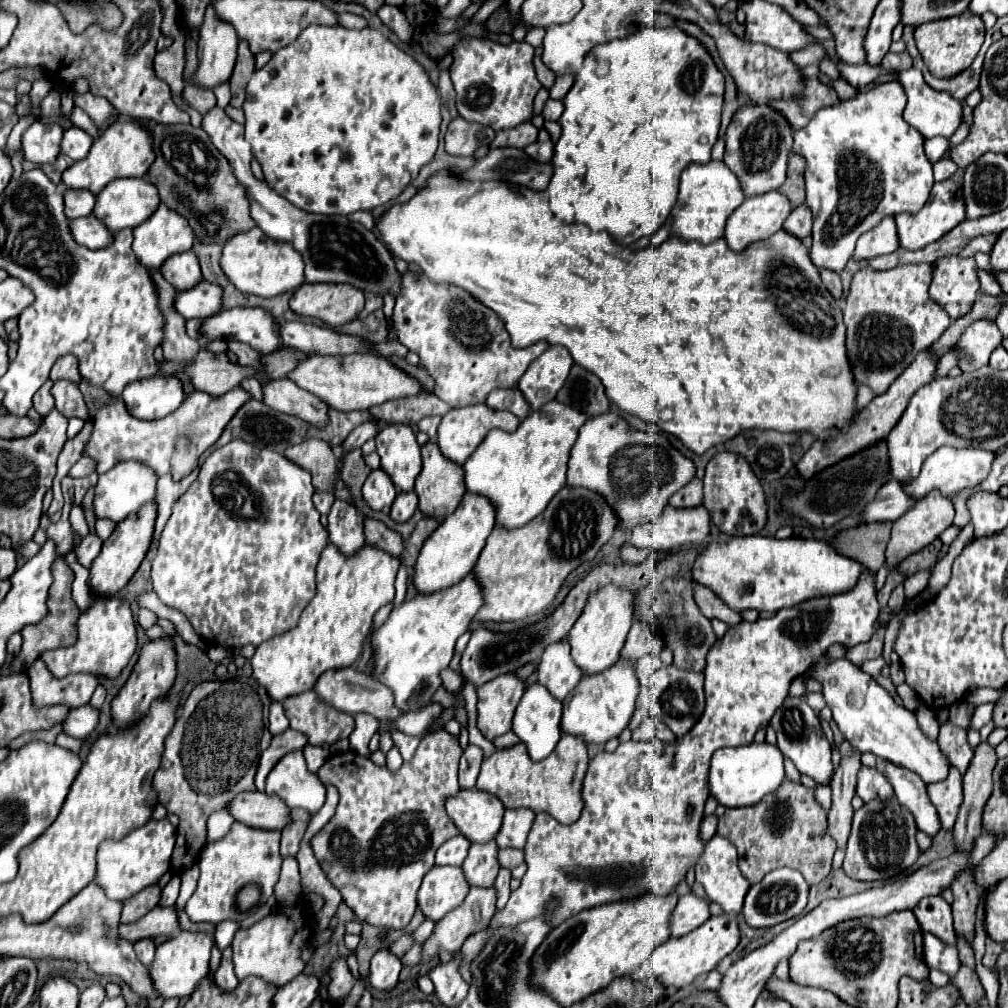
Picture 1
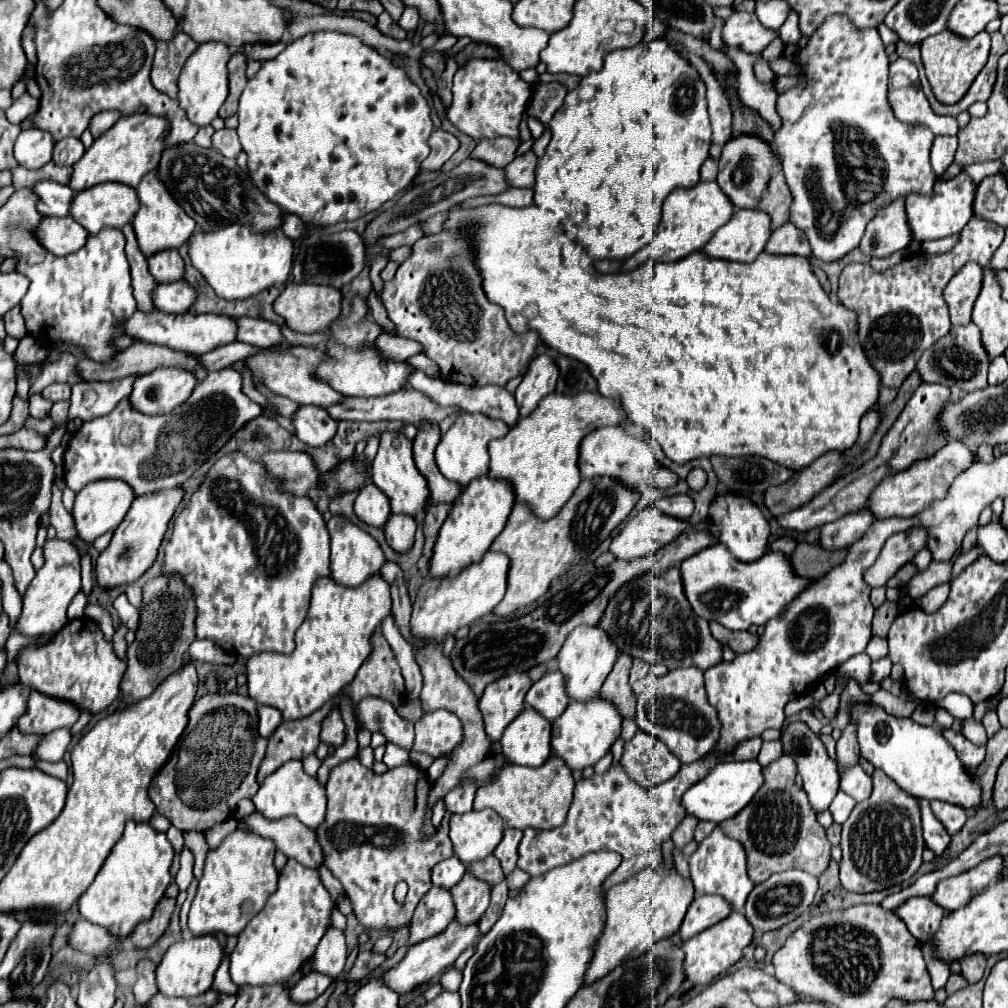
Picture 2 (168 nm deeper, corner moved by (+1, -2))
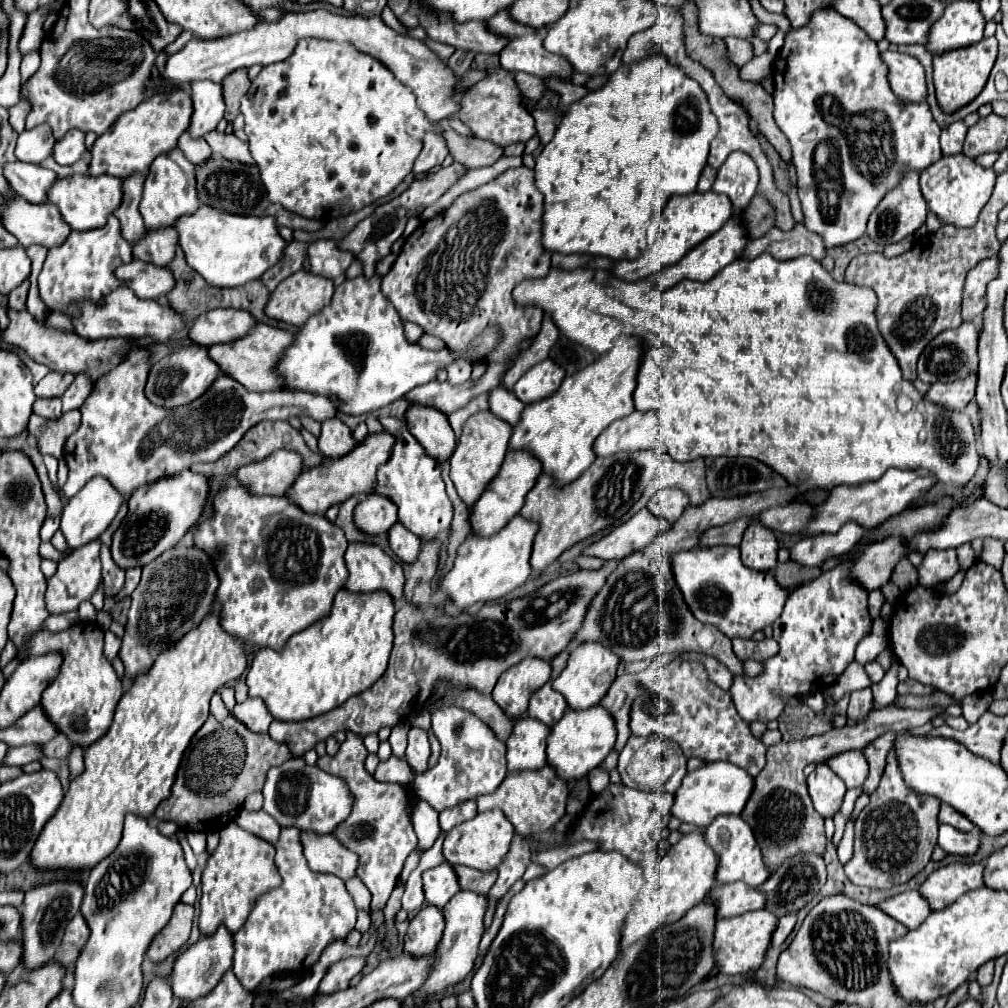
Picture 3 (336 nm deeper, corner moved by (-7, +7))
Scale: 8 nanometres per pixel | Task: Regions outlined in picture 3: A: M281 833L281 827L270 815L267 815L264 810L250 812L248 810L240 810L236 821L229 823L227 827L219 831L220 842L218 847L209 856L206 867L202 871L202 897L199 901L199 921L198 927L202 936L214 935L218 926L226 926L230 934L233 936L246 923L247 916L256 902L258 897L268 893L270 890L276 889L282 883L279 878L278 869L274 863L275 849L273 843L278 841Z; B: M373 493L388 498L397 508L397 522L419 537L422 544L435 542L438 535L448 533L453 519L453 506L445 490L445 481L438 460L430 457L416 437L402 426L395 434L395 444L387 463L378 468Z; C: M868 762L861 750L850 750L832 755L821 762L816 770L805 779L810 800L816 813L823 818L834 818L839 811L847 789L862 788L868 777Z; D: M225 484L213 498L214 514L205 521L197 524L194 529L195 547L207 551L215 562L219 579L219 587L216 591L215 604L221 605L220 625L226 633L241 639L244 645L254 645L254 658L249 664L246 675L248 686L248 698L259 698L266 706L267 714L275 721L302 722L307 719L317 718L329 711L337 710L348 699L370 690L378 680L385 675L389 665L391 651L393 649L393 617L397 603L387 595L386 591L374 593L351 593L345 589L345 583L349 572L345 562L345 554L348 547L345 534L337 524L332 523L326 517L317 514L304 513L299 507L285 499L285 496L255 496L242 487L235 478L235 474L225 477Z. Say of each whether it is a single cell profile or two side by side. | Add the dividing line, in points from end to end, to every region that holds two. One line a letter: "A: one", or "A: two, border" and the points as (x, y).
A: two, border (236, 821), (243, 830), (256, 834), (272, 844)
B: one
C: two, border (825, 762), (836, 775), (847, 788)
D: two, border (344, 588), (335, 595), (328, 615), (296, 632), (280, 648), (261, 646), (255, 649)

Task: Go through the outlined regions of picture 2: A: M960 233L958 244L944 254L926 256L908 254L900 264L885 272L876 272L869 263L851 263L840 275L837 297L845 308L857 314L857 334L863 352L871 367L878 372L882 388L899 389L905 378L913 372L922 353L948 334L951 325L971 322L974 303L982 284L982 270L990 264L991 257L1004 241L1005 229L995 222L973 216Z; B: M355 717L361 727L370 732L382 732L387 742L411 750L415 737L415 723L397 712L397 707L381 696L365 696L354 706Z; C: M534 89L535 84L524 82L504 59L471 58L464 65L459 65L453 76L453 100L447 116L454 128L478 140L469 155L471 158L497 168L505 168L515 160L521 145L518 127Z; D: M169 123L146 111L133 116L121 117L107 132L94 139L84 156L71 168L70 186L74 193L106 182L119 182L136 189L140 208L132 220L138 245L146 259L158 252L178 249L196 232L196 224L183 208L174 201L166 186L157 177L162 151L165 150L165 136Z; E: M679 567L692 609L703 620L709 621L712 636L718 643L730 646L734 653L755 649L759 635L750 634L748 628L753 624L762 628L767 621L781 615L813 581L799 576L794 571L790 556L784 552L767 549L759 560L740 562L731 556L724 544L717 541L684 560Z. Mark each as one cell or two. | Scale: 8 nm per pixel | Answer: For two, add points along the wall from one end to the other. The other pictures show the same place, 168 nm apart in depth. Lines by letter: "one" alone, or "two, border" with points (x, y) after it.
A: two, border (982, 269), (976, 262), (968, 261), (944, 285), (942, 298), (945, 301), (951, 324)
B: one
C: two, border (517, 137), (502, 135), (480, 138), (478, 140)
D: two, border (155, 171), (151, 170), (140, 181), (136, 189)
E: two, border (709, 621), (714, 619), (730, 629), (747, 630)

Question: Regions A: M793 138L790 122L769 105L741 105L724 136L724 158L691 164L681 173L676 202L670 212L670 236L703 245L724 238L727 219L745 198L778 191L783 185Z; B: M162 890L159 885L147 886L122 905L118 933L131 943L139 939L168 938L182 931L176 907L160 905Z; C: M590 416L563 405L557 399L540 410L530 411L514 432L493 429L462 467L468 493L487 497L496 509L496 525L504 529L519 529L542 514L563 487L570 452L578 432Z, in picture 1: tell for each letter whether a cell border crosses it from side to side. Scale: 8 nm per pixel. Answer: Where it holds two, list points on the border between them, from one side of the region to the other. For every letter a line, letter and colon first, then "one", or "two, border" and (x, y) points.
A: two, border (722, 160), (738, 179), (740, 189), (745, 197)
B: two, border (159, 905), (155, 905), (136, 921), (119, 923)
C: one

